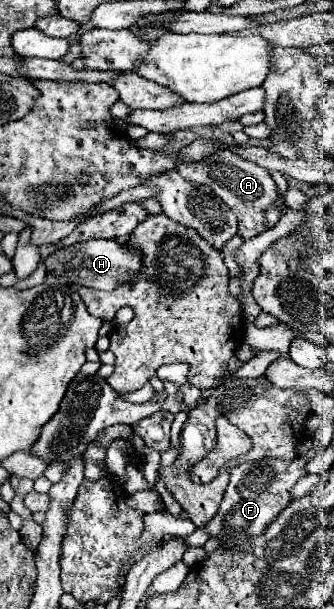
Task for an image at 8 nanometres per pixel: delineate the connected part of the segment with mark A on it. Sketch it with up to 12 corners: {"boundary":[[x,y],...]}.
{"boundary":[[232,149],[176,171],[208,185],[238,217],[238,233],[262,231],[276,201],[268,169]]}

